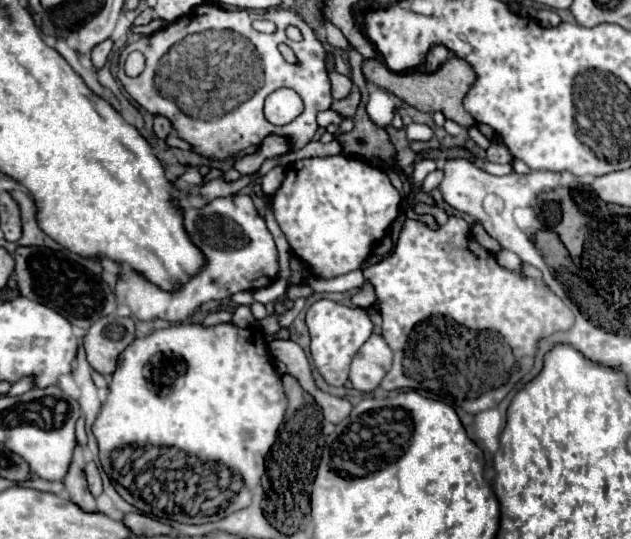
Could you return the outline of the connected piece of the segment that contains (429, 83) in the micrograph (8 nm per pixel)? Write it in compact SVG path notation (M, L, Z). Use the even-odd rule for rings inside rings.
M456 56L448 58L436 72L396 74L396 72L388 70L386 64L380 60L364 60L362 72L364 72L366 80L370 80L372 84L396 94L400 100L408 102L410 106L414 106L420 112L442 112L446 118L458 122L464 128L472 126L472 122L474 122L474 118L462 106L462 100L464 100L470 84L474 84L474 70L470 68L470 64L466 64L464 60L460 60Z

